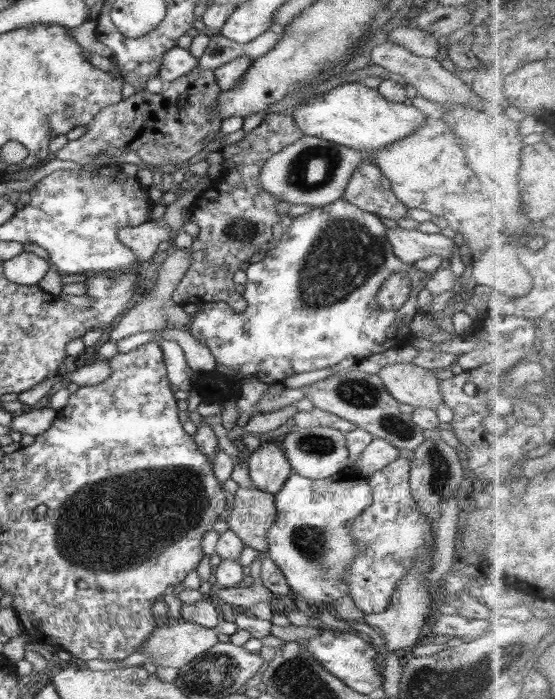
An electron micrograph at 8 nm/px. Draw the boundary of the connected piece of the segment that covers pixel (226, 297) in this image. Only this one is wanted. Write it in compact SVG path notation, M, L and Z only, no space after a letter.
M272 112L266 114L266 116L262 119L260 125L254 128L252 131L248 132L242 140L238 141L235 144L226 145L220 149L223 153L223 158L226 160L232 160L235 163L234 168L223 170L223 176L219 182L212 182L208 186L207 189L204 189L198 196L195 198L193 204L190 206L190 219L193 220L199 227L199 231L196 237L193 238L193 243L190 248L190 268L186 270L184 279L178 284L177 290L174 292L173 301L175 303L181 304L182 306L188 304L197 304L197 303L214 303L214 302L224 302L228 304L228 307L231 307L235 312L243 312L247 308L246 300L242 295L236 292L237 285L233 282L233 275L238 271L238 269L242 268L241 264L248 261L250 262L250 258L252 254L255 252L254 248L265 246L269 240L272 238L272 226L276 224L276 222L281 222L281 214L278 213L277 204L280 201L280 198L276 198L274 194L270 194L270 192L266 192L264 188L262 188L262 184L260 184L260 171L262 170L262 166L264 163L268 161L268 158L272 157L274 153L280 152L280 150L284 149L284 147L300 140L303 137L303 132L298 129L296 123L294 123L294 119L292 119L292 115L285 115L282 112Z

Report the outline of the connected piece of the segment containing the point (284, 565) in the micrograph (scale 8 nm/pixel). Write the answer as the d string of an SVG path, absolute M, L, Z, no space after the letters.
M294 471L290 473L290 477L284 482L282 489L274 495L276 521L266 531L268 551L264 552L264 555L276 563L292 592L302 595L317 608L334 606L340 597L348 594L348 584L344 582L343 574L345 574L348 563L354 559L354 555L360 549L350 536L350 523L364 509L368 508L372 501L372 488L363 476L350 478L340 474L312 480L304 478Z

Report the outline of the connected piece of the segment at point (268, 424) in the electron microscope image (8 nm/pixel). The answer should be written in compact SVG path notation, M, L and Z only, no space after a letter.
M288 405L272 412L256 413L248 420L246 426L236 426L229 430L228 438L234 442L236 439L241 438L246 434L256 435L272 432L280 428L280 426L283 426L288 420L292 419L297 412L297 407Z

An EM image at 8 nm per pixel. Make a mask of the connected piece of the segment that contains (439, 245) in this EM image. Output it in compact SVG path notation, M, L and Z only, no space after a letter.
M398 226L386 228L386 236L393 246L393 253L402 262L411 265L432 254L438 254L444 258L456 245L456 239L448 238L440 233L430 234L418 229L408 230Z

